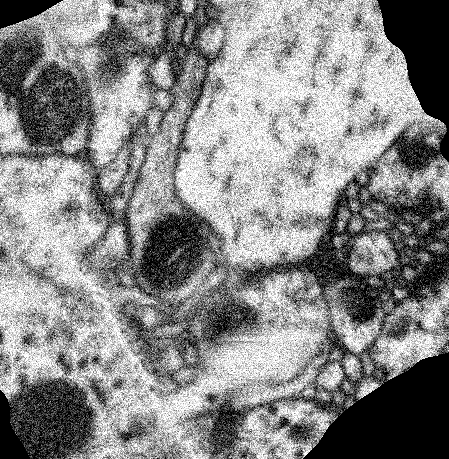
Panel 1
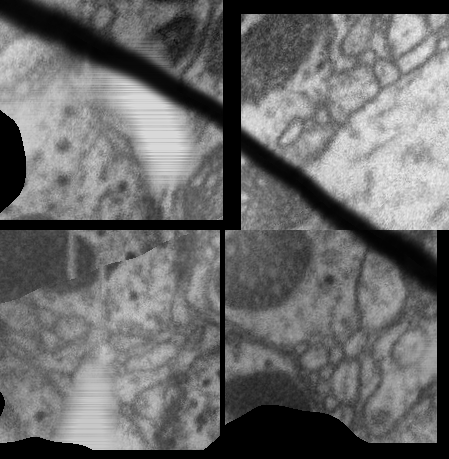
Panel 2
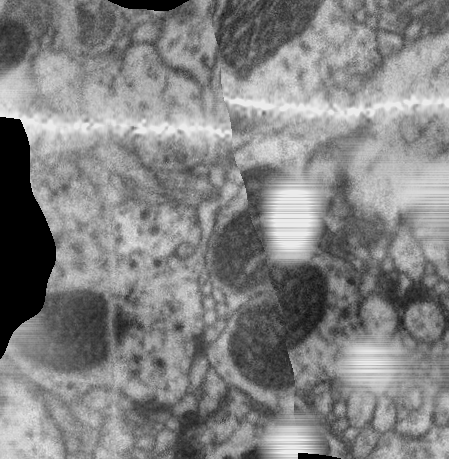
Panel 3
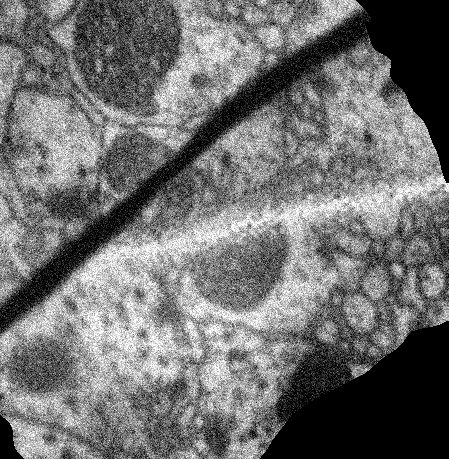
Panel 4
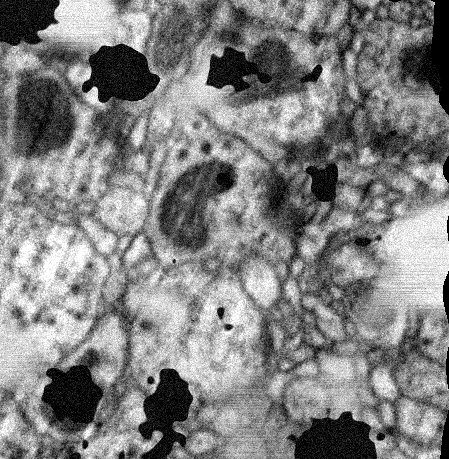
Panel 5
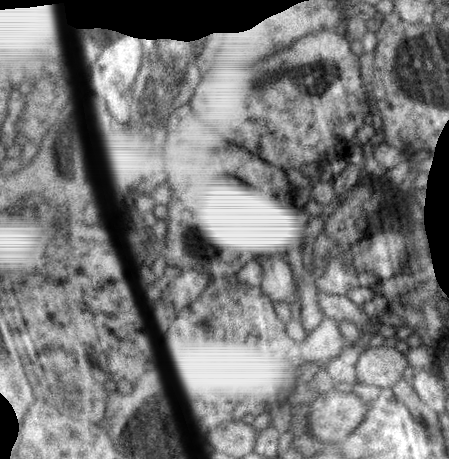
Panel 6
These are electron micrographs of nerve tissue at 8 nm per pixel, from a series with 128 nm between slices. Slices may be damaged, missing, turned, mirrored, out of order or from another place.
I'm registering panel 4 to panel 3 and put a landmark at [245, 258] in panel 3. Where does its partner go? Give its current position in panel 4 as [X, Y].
[146, 223]

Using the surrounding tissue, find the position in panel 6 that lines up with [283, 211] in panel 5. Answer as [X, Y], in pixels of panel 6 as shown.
[305, 224]

